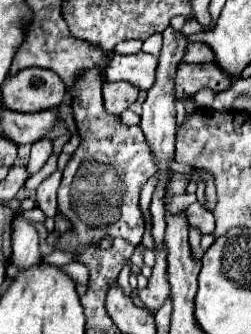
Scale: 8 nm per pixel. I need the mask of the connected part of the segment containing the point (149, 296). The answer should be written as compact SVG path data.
M154 248L156 254L156 264L152 268L152 276L148 278L148 286L144 290L138 290L138 298L152 310L156 312L166 296L170 294L168 280L166 280L166 252L162 248Z

